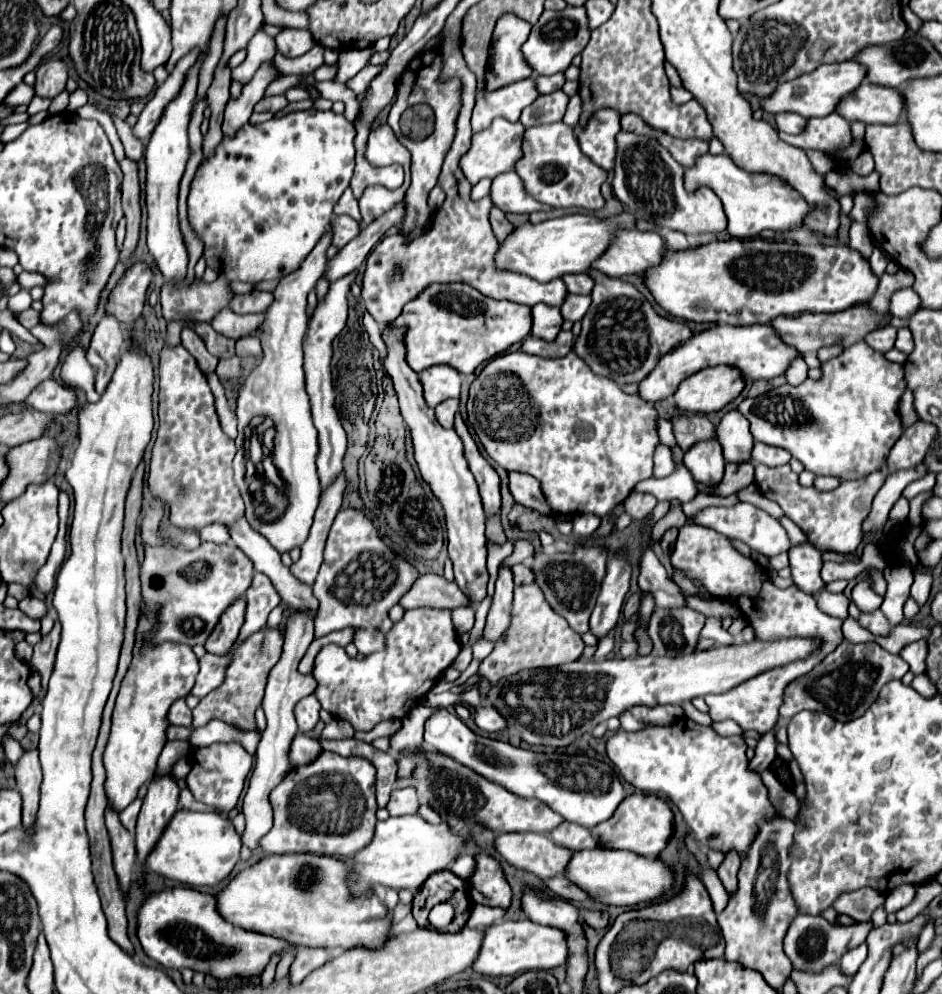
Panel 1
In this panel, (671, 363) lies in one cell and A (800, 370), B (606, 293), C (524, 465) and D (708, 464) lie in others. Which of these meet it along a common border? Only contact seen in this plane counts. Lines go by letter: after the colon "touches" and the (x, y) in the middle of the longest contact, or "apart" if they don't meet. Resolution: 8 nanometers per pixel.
A: touches (788, 363)
B: touches (664, 354)
C: touches (643, 399)
D: apart

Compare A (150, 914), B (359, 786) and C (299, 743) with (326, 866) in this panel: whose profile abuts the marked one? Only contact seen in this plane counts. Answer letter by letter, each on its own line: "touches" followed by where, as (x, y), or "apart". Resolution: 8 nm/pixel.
A: touches (244, 928)
B: touches (307, 853)
C: apart

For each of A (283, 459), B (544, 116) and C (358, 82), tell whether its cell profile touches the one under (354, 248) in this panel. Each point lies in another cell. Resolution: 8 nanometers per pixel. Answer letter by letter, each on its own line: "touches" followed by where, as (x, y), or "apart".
A: touches (325, 269)
B: apart
C: apart

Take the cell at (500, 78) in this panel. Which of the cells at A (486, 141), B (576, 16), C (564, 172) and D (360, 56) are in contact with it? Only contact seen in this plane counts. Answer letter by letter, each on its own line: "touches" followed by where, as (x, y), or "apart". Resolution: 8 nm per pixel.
A: apart
B: touches (523, 53)
C: apart
D: apart

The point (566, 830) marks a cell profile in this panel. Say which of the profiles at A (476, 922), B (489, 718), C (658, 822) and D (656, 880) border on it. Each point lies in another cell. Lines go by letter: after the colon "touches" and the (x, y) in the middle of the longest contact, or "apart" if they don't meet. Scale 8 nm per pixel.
A: apart
B: apart
C: touches (594, 837)
D: touches (585, 849)

